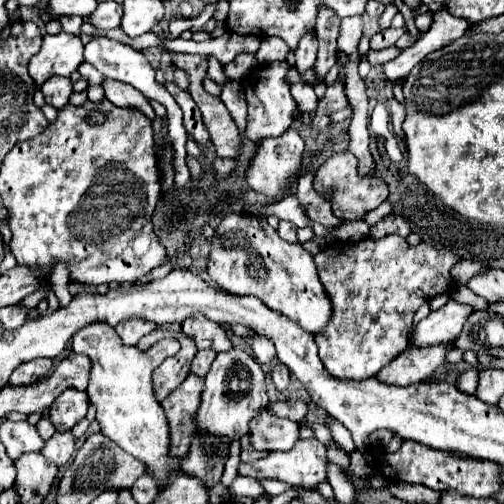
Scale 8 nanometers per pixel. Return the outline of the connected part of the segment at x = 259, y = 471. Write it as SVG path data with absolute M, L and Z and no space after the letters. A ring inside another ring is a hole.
M316 438L312 440L298 440L294 450L290 452L270 452L268 456L250 462L250 464L240 464L238 472L242 476L250 476L250 478L278 478L282 482L294 484L294 486L306 486L306 488L316 488L322 482L328 480L328 458L326 458L326 446L322 442L318 442Z

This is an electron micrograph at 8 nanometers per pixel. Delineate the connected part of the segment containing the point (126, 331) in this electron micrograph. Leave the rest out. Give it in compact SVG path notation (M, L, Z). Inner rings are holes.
M130 320L130 322L122 322L116 326L118 336L122 338L124 344L128 346L136 346L138 340L146 334L150 334L156 326L152 322L142 322L142 320Z

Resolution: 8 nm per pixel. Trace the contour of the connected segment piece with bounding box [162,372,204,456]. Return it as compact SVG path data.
M190 372L186 382L182 382L182 386L178 386L170 394L170 398L166 398L166 402L162 402L170 426L170 440L174 454L184 456L190 450L192 438L196 434L196 414L202 402L202 390L204 378Z

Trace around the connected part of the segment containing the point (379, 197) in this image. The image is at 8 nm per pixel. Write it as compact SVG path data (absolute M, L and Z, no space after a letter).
M340 152L340 154L334 154L330 156L316 172L316 178L314 178L314 188L318 192L324 192L328 188L336 188L334 196L332 196L332 208L334 208L334 214L342 220L360 220L364 212L380 206L386 196L388 196L388 188L386 184L374 174L372 180L364 180L358 176L358 162L356 158L350 154L350 152Z

